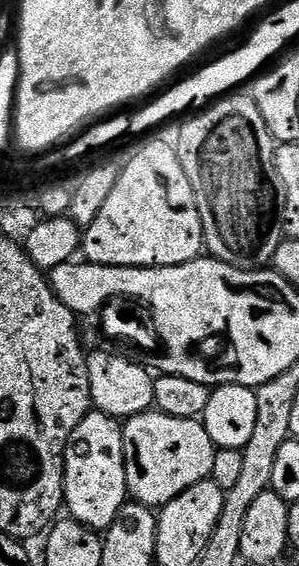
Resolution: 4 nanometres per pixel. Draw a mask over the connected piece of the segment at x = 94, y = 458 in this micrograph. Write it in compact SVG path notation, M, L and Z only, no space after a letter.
M92 409L73 428L73 436L63 453L63 500L66 513L90 530L106 532L113 520L117 520L117 512L129 501L120 419Z

